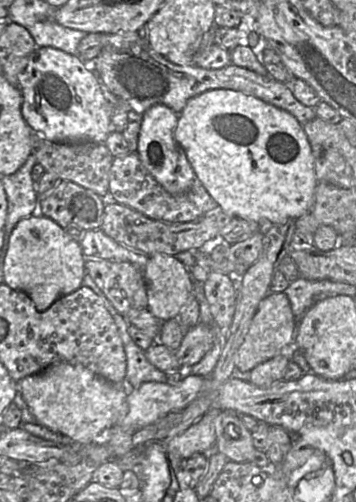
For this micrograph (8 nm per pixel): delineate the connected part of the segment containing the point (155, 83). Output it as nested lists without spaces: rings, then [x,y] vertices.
[[[137,32],[102,34],[101,53],[94,58],[95,75],[100,84],[115,97],[128,104],[130,110],[141,116],[150,107],[162,104],[179,114],[187,101],[212,89],[231,89],[254,96],[293,115],[300,124],[317,117],[313,107],[299,102],[291,88],[271,76],[263,77],[247,68],[229,64],[220,69],[205,69],[191,63],[178,65],[155,52],[148,41]]]

